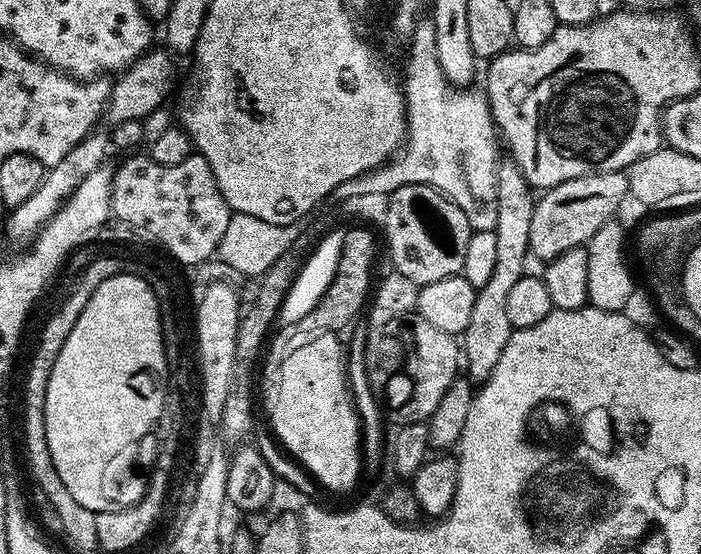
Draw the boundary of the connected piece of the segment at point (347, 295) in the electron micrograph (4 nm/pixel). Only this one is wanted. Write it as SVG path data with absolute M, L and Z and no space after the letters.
M349 227L342 245L342 254L338 260L337 273L330 282L323 298L301 321L294 326L294 332L300 338L311 338L317 334L336 334L339 328L344 328L365 307L373 287L372 263L376 260L376 240L368 228Z

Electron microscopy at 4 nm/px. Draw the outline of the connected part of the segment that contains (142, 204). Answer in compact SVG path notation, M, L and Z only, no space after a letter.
M132 154L117 167L114 172L114 191L112 194L112 215L130 222L136 230L145 228L170 255L184 264L200 266L211 261L217 255L222 234L226 234L226 222L230 209L222 198L216 185L214 174L206 162L206 158L199 154L187 156L174 165L159 164L147 155Z

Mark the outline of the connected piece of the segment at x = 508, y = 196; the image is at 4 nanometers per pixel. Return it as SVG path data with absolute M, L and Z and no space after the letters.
M504 158L495 167L496 187L494 203L497 208L497 222L494 270L490 278L479 288L474 298L474 311L470 314L470 326L462 334L462 356L466 361L466 376L473 385L483 385L495 372L498 360L502 358L502 350L506 350L506 342L510 342L513 326L506 314L506 298L510 289L518 283L518 278L526 274L524 268L530 261L530 224L534 218L534 192L524 172L516 161Z

